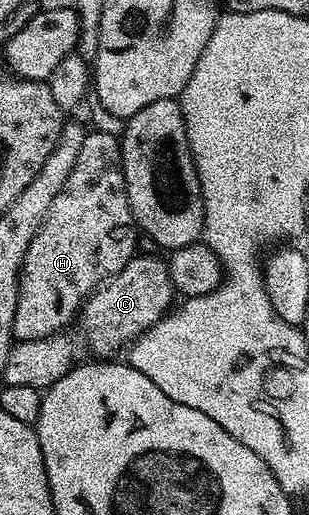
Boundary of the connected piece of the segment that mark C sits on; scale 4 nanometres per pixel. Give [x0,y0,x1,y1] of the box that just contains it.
[78,254,174,358]

